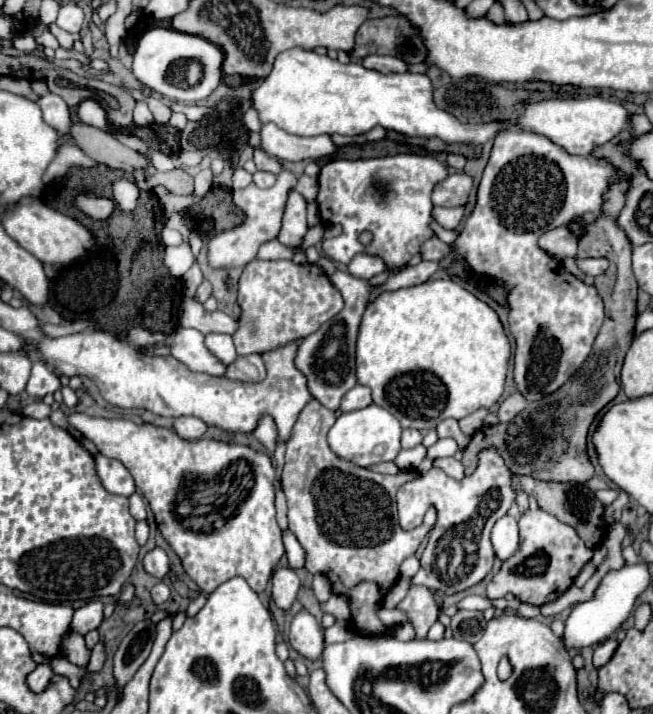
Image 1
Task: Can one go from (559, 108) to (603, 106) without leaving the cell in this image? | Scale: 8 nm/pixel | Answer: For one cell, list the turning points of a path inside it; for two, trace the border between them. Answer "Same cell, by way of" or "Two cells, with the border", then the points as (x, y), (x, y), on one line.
Same cell, by way of (581, 109)

